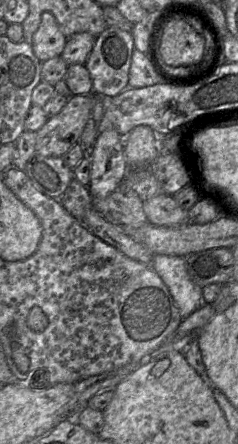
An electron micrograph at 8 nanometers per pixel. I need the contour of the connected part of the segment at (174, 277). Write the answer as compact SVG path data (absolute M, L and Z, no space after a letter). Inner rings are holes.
M154 255L150 266L167 286L182 318L204 305L202 288L191 280L185 257Z

